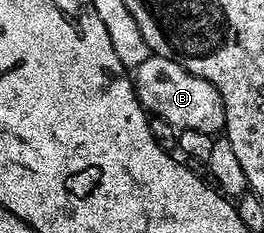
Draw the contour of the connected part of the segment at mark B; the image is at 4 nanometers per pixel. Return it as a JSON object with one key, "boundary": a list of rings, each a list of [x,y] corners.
{"boundary":[[[149,56],[134,67],[136,94],[144,109],[168,121],[177,131],[197,130],[213,136],[224,130],[224,105],[214,84],[194,76],[172,58]]]}

